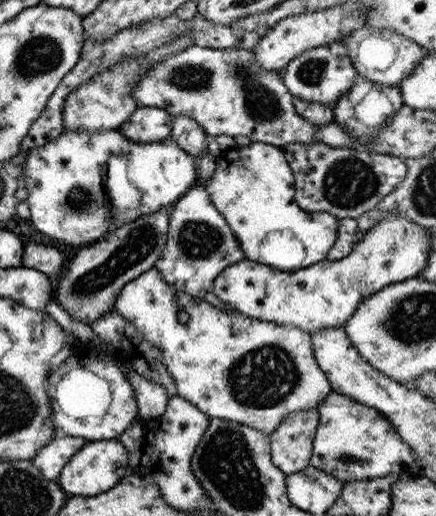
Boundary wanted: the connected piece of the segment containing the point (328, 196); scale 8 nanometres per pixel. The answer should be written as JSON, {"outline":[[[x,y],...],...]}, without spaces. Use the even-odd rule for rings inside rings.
{"outline":[[[284,144],[280,148],[294,176],[294,199],[301,210],[355,219],[371,210],[405,178],[403,160],[365,150],[331,148],[327,144]]]}

